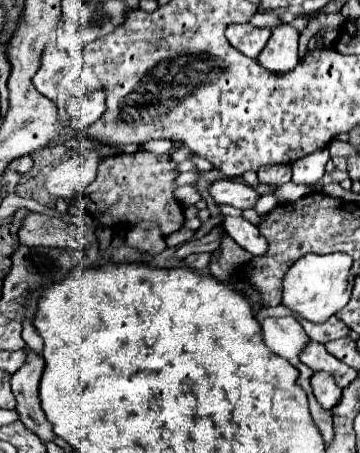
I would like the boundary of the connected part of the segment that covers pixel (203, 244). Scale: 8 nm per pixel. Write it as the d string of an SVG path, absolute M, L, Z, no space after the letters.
M218 226L218 228L214 228L210 234L206 234L204 238L200 238L200 240L190 240L190 242L186 242L186 244L182 244L180 248L178 248L178 252L176 252L176 256L178 258L186 258L186 256L190 256L190 254L194 254L194 252L212 252L212 250L216 250L218 246L220 246L220 242L222 242L222 234L226 234L226 230L224 230L224 226Z

